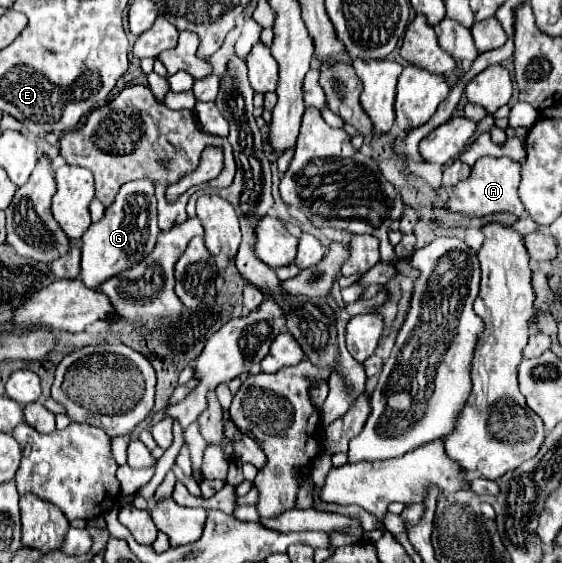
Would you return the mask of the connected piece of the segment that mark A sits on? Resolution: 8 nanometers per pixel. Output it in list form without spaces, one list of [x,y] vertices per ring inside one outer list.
[[[483,156],[473,164],[469,178],[459,182],[457,186],[453,186],[451,196],[445,202],[445,210],[457,212],[463,216],[471,216],[471,218],[489,216],[495,212],[511,212],[519,218],[521,214],[525,214],[525,208],[517,196],[519,178],[521,178],[521,164],[519,162],[515,162],[507,156],[501,156],[501,158]]]

